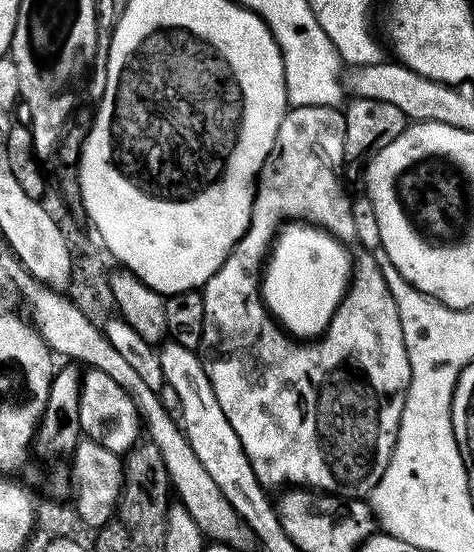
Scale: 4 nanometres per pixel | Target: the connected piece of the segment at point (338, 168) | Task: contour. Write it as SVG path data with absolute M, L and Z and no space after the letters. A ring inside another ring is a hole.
M299 106L290 108L285 118L279 123L279 131L275 135L275 143L271 147L265 166L261 169L261 175L257 179L253 194L253 206L251 207L251 219L244 235L239 243L229 252L227 259L211 275L211 279L203 287L201 298L203 299L203 331L199 356L201 365L205 369L207 379L214 388L215 399L219 401L223 415L227 423L234 429L238 436L243 451L249 457L253 465L255 477L258 483L264 487L281 485L280 487L308 487L314 491L320 491L342 499L361 499L369 495L380 477L384 475L389 460L392 459L392 451L397 442L399 423L405 406L405 392L409 390L411 383L411 363L407 355L407 347L403 343L403 329L399 323L399 311L395 307L395 299L391 299L391 291L387 291L387 279L383 279L379 271L379 263L375 263L372 252L364 249L359 243L359 235L355 235L355 215L353 214L354 198L349 197L345 190L345 114L340 108L331 106ZM286 223L308 223L330 233L332 237L349 250L351 272L349 275L349 288L345 291L345 297L339 303L339 307L333 313L328 327L320 337L302 343L286 333L276 321L269 315L261 300L259 292L259 274L263 269L263 262L272 246L273 238L277 236L282 225Z

